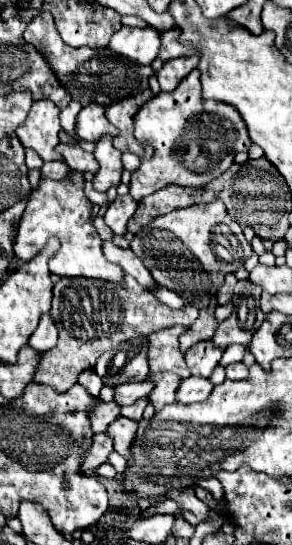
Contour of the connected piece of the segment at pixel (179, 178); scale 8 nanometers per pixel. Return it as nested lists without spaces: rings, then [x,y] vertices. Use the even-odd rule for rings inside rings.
[[[194,69],[172,93],[158,93],[154,99],[148,99],[134,115],[134,135],[142,145],[150,145],[154,149],[150,159],[142,159],[140,167],[132,171],[130,181],[130,195],[140,201],[146,195],[152,195],[158,189],[164,189],[168,185],[188,185],[188,187],[206,187],[210,181],[214,181],[218,175],[228,171],[228,167],[234,161],[234,155],[238,151],[248,151],[250,137],[246,131],[246,125],[242,123],[242,117],[232,105],[218,103],[218,101],[206,101],[200,95],[200,71]]]

